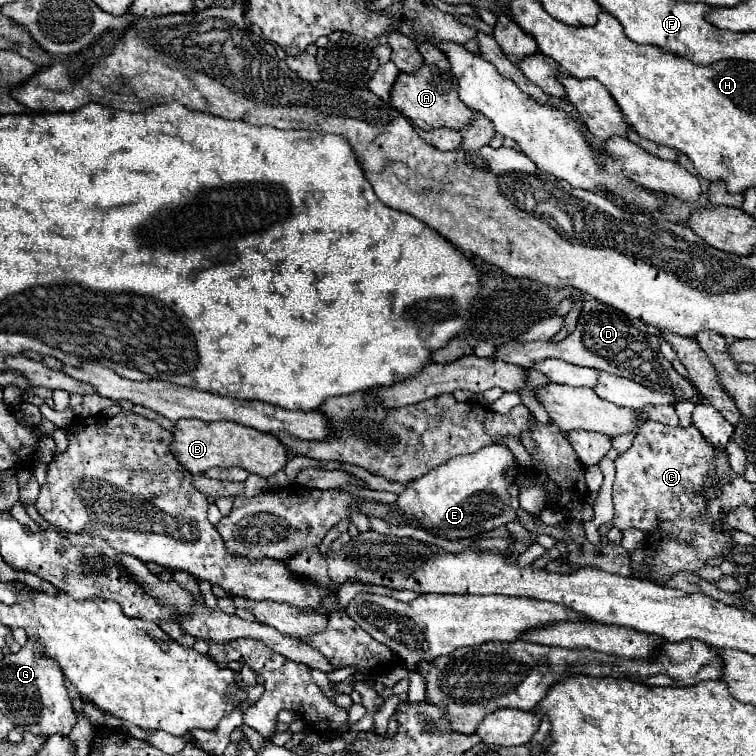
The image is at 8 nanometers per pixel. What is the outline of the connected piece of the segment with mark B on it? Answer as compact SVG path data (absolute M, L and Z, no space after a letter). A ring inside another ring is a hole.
M177 420L173 428L173 442L171 452L175 454L177 462L195 474L203 474L205 470L219 466L219 468L231 468L241 466L247 472L259 474L263 478L269 478L277 470L285 468L287 456L285 446L277 440L277 436L269 436L265 432L259 432L255 428L247 428L235 422L203 422L203 420Z

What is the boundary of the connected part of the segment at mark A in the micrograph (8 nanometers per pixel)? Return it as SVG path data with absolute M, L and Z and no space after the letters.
M423 64L411 74L401 72L391 90L391 104L421 130L435 130L443 126L461 130L473 118L473 110L469 110L457 96L457 78L451 72L433 68L431 64Z

